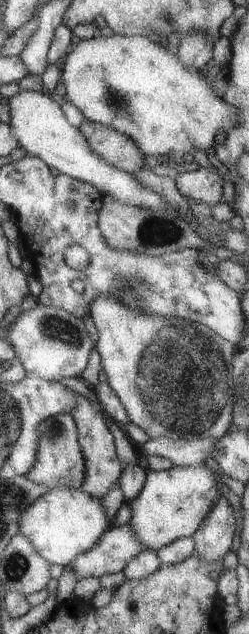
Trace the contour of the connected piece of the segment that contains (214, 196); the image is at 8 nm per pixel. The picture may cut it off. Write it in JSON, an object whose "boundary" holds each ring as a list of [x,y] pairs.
{"boundary":[[[198,169],[193,172],[177,174],[175,178],[178,191],[185,198],[194,199],[199,203],[207,203],[213,207],[223,198],[223,181],[219,171]]]}

